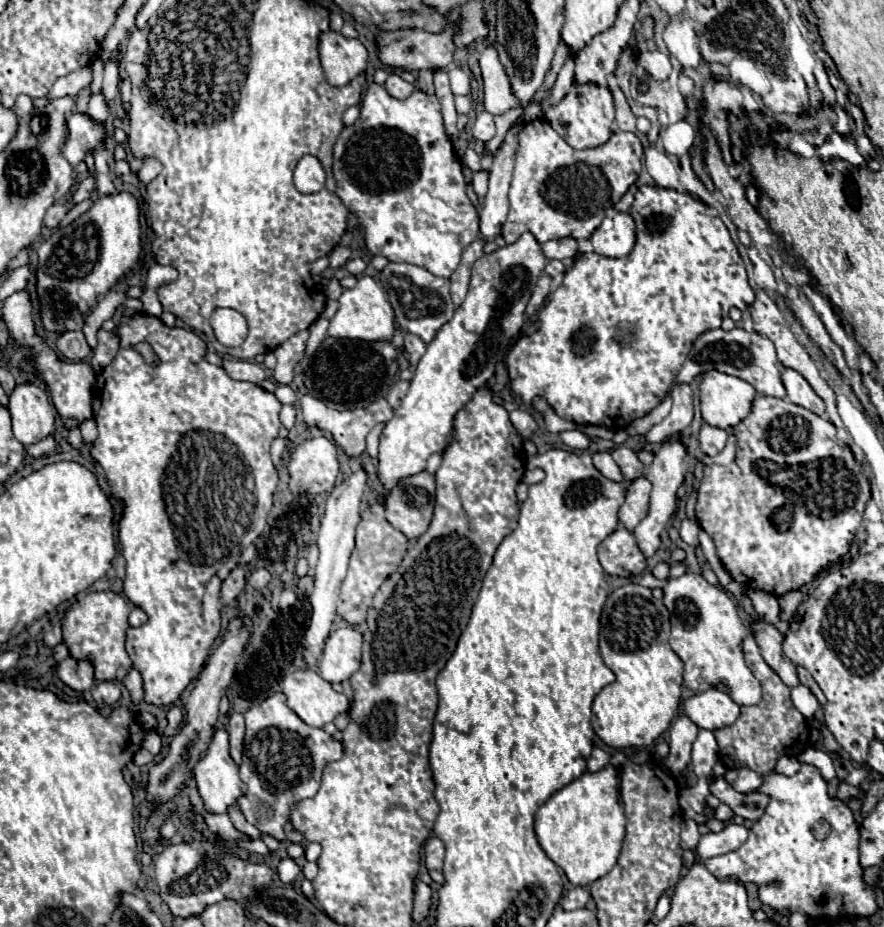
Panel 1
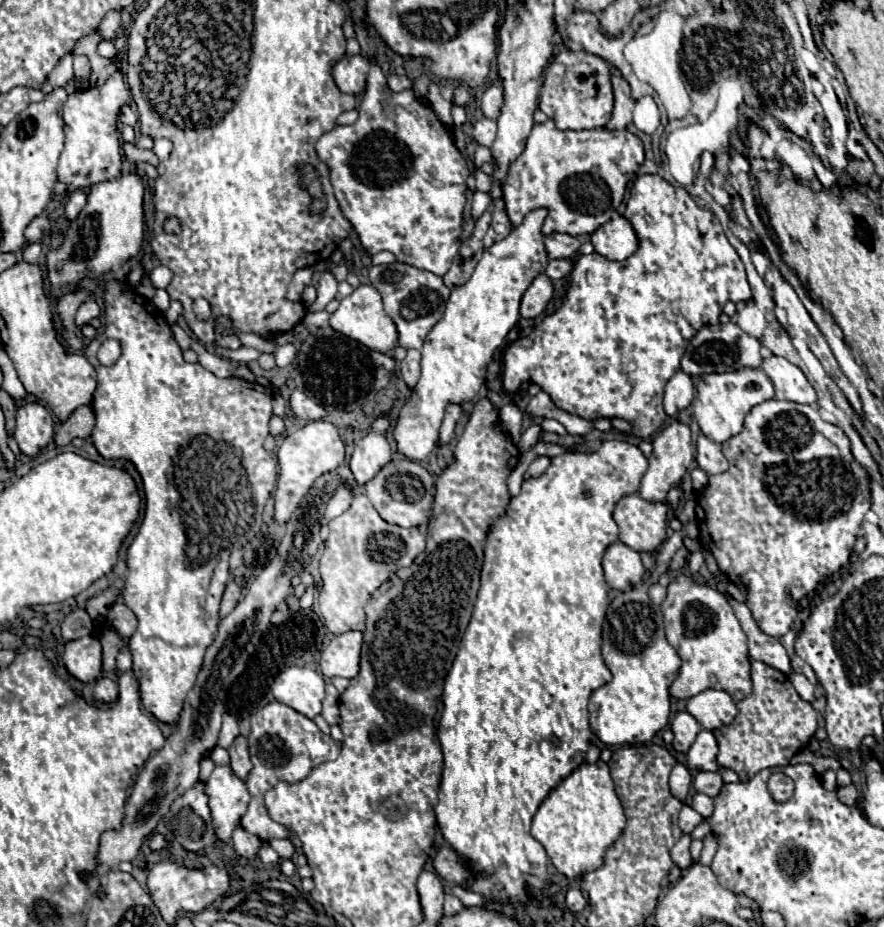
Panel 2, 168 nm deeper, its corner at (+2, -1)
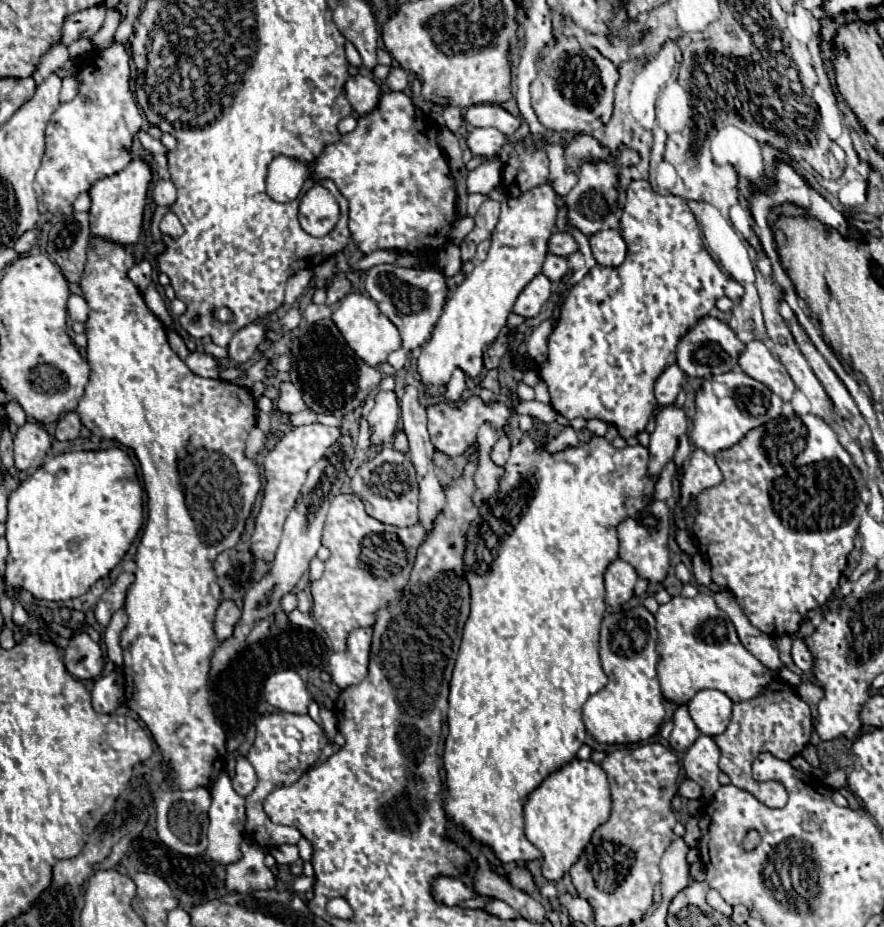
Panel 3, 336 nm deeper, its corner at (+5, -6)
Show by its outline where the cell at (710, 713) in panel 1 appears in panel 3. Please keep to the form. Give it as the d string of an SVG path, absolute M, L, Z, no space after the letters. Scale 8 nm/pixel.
M700 690L688 708L698 730L706 736L722 734L732 716L732 700L720 690Z

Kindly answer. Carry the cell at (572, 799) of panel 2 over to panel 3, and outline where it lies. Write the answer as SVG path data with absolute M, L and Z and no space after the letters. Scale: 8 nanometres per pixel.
M574 758L562 768L554 770L544 778L544 782L532 790L524 804L524 826L526 838L542 852L542 876L550 882L560 880L584 852L584 846L590 842L592 832L610 810L610 790L604 770L592 760Z

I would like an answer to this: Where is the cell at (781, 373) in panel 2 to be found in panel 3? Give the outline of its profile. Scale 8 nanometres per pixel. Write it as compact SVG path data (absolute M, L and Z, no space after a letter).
M752 340L744 346L744 350L740 352L738 364L748 376L766 384L784 402L788 402L792 398L796 384L792 382L790 374L782 366L782 362L774 360L770 350L760 340Z

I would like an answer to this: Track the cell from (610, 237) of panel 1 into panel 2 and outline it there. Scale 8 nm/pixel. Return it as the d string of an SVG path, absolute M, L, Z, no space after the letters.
M616 211L607 223L591 235L591 243L599 255L611 261L623 261L637 251L637 235L633 225Z

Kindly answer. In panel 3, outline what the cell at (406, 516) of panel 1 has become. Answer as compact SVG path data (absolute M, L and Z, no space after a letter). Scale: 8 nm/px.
M382 448L374 458L360 464L350 480L352 492L364 502L366 512L392 526L412 526L418 524L418 486L416 472L410 458L392 448Z

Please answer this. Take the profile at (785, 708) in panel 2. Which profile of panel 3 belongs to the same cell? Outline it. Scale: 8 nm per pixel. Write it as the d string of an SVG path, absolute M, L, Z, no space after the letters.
M776 678L770 684L776 684L776 686L766 688L760 696L756 696L748 702L734 704L734 714L732 714L730 726L726 728L726 732L722 732L720 736L714 738L714 742L722 750L720 770L724 774L728 774L732 784L742 790L750 790L750 786L754 784L750 766L752 766L756 754L768 750L770 754L776 754L776 758L780 758L780 760L790 760L806 748L806 744L810 742L810 736L812 736L812 716L810 716L808 704L800 696L796 696L794 688L790 684L786 684L782 678Z

